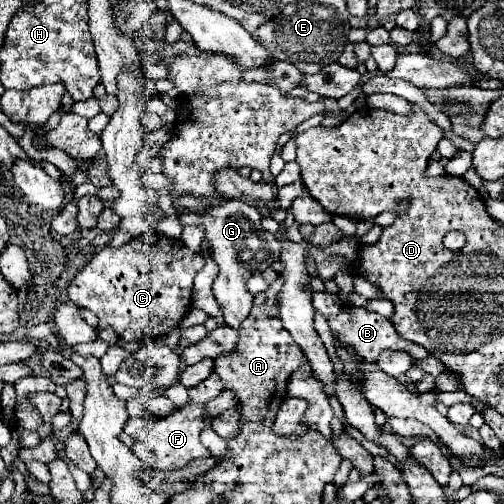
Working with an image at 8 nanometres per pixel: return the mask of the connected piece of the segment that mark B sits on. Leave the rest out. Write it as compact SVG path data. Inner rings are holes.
M343 305L339 315L335 317L329 317L329 327L331 331L335 333L337 339L341 339L347 347L351 347L359 357L363 357L367 363L377 363L377 357L383 349L391 349L391 351L405 351L409 353L411 357L415 359L425 359L429 357L429 351L423 349L421 345L415 345L411 341L405 341L403 337L397 335L393 323L385 317L381 317L379 313L369 313L365 311L363 307L349 307L349 305Z

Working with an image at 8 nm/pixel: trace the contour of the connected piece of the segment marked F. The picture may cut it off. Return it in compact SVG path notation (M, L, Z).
M183 405L171 411L165 417L159 417L147 431L147 437L141 443L135 443L131 449L141 457L147 467L159 471L175 471L183 469L191 459L209 457L211 451L201 443L199 435L203 431L203 423L211 421L211 415L201 405Z

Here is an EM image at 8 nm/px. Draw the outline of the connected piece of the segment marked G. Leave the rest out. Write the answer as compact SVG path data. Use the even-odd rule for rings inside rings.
M229 199L223 205L211 209L207 215L198 216L194 213L185 213L179 215L179 221L182 225L195 226L199 223L205 227L205 237L211 241L211 259L219 265L219 275L213 283L213 295L225 315L225 323L239 331L253 303L253 295L247 289L247 279L271 267L271 263L279 261L281 243L277 243L275 237L261 227L259 211L239 199Z

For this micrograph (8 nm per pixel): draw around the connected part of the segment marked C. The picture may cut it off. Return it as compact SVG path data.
M149 233L131 239L119 249L103 247L99 253L91 257L91 261L75 275L69 283L67 293L69 299L75 301L79 307L93 311L99 317L99 331L105 327L115 329L115 333L125 341L145 341L157 339L167 331L175 329L179 321L191 311L191 293L193 293L193 279L197 271L205 265L203 255L193 253L189 247L183 247L181 241L169 239L159 233Z

